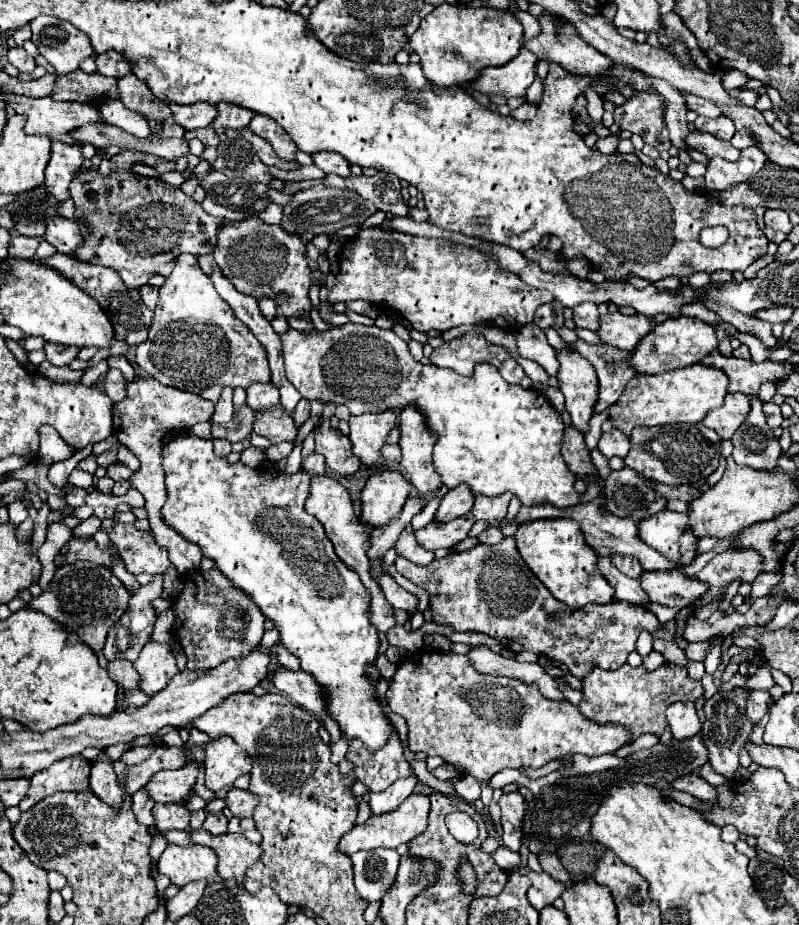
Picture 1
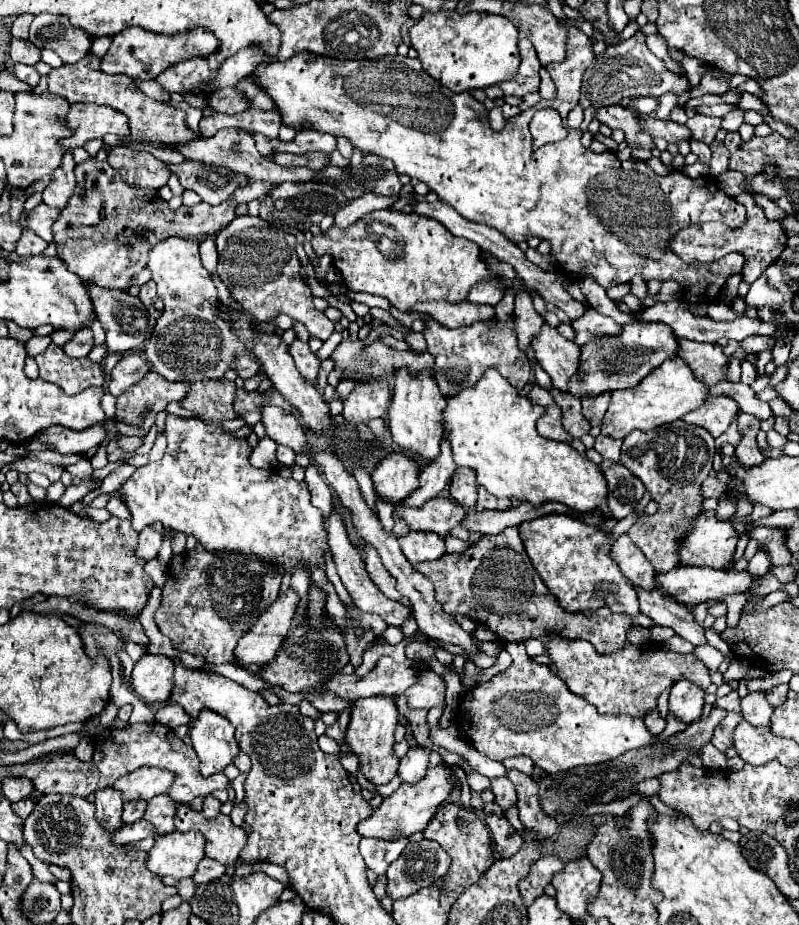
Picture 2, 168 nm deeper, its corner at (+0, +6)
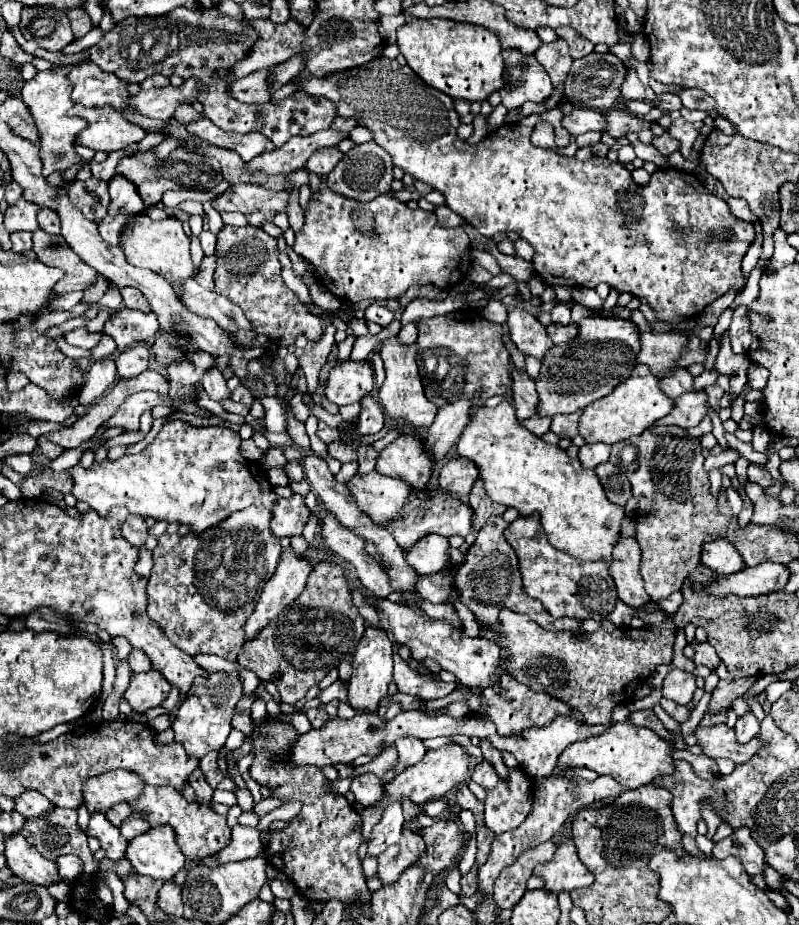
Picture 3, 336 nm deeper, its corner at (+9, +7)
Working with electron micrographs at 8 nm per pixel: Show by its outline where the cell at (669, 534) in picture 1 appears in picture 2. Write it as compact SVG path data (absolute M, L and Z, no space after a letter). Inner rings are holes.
M702 511L692 519L692 529L680 541L678 561L690 567L726 569L736 549L738 533L730 521L718 521L714 511Z

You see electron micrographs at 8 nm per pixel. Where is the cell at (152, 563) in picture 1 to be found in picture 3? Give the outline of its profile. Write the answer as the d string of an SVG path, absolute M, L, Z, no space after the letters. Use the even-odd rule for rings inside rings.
M129 514L125 524L121 526L121 534L123 538L133 544L133 546L141 546L147 538L147 524L145 518L141 518L139 514Z

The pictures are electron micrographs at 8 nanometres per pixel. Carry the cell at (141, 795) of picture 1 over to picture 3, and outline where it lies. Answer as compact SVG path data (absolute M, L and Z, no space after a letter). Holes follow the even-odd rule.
M125 802L115 804L115 806L111 806L111 808L105 812L105 816L107 816L107 820L109 820L113 826L121 826L121 822L123 822L125 818L129 818L129 804L125 804Z

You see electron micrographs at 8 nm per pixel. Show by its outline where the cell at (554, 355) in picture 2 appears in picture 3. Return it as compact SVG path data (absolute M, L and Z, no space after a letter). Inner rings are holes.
M507 306L507 314L511 340L523 354L531 354L541 360L545 352L553 346L553 342L549 342L549 336L545 334L545 326L541 326L539 320L521 306Z

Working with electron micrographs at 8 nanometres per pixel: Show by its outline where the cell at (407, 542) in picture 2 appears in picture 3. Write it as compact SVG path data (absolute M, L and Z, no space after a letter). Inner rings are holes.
M431 534L421 538L409 554L405 554L409 566L413 566L419 574L433 574L443 570L449 564L449 540L439 534Z

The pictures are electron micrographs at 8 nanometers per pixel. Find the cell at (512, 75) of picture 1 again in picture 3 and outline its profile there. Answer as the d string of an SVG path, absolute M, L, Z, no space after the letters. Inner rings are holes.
M503 50L503 60L505 86L499 90L499 94L505 108L519 108L527 100L541 104L553 94L553 82L535 56L527 58L525 54L517 54L517 50Z

